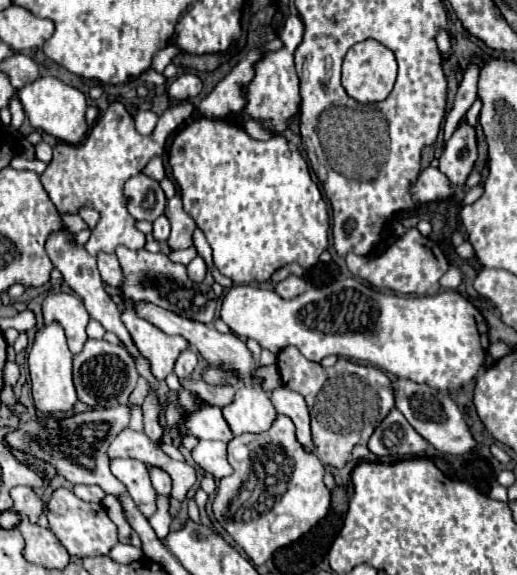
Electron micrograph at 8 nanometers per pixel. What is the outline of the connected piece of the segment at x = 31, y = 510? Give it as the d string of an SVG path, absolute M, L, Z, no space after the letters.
M13 487L11 497L15 501L13 511L17 513L25 513L29 517L31 523L37 523L37 519L41 517L41 513L45 511L45 503L41 501L41 497L31 489L31 487Z

